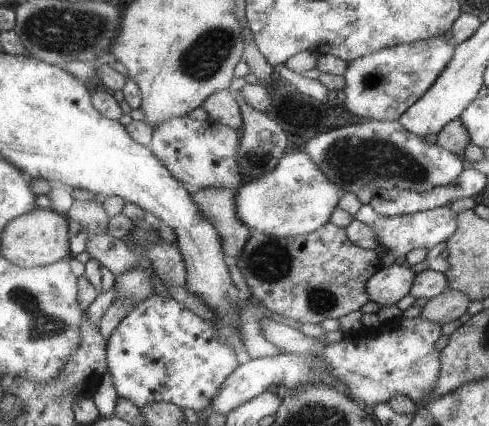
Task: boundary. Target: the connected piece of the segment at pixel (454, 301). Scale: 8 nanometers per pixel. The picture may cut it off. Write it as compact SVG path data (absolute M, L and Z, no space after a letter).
M447 288L439 296L428 301L421 315L425 320L445 325L461 318L471 306L471 302L471 298L465 292Z

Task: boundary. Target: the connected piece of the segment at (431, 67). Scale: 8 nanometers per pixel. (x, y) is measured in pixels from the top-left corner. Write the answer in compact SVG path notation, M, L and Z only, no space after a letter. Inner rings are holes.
M440 36L388 47L349 63L350 68L345 74L346 110L371 121L399 121L437 82L439 74L453 60L457 46L454 38L447 40Z

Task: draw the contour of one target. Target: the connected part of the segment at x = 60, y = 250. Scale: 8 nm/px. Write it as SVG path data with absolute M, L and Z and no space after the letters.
M35 208L31 213L13 220L1 240L1 256L21 268L49 266L71 256L69 248L69 220L55 210Z

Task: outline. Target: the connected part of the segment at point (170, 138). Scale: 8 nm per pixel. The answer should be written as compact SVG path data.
M187 115L162 121L154 127L153 135L149 148L191 193L211 187L239 189L243 185L237 160L240 130L211 119L199 121Z

